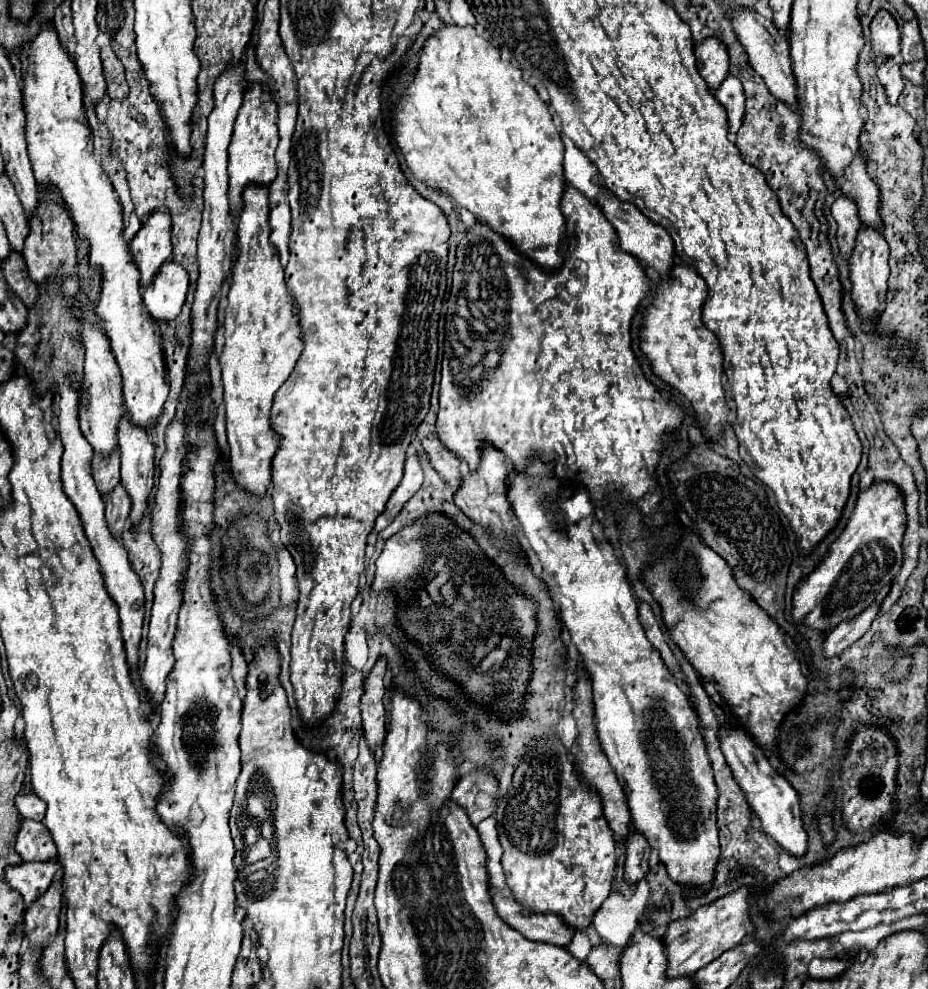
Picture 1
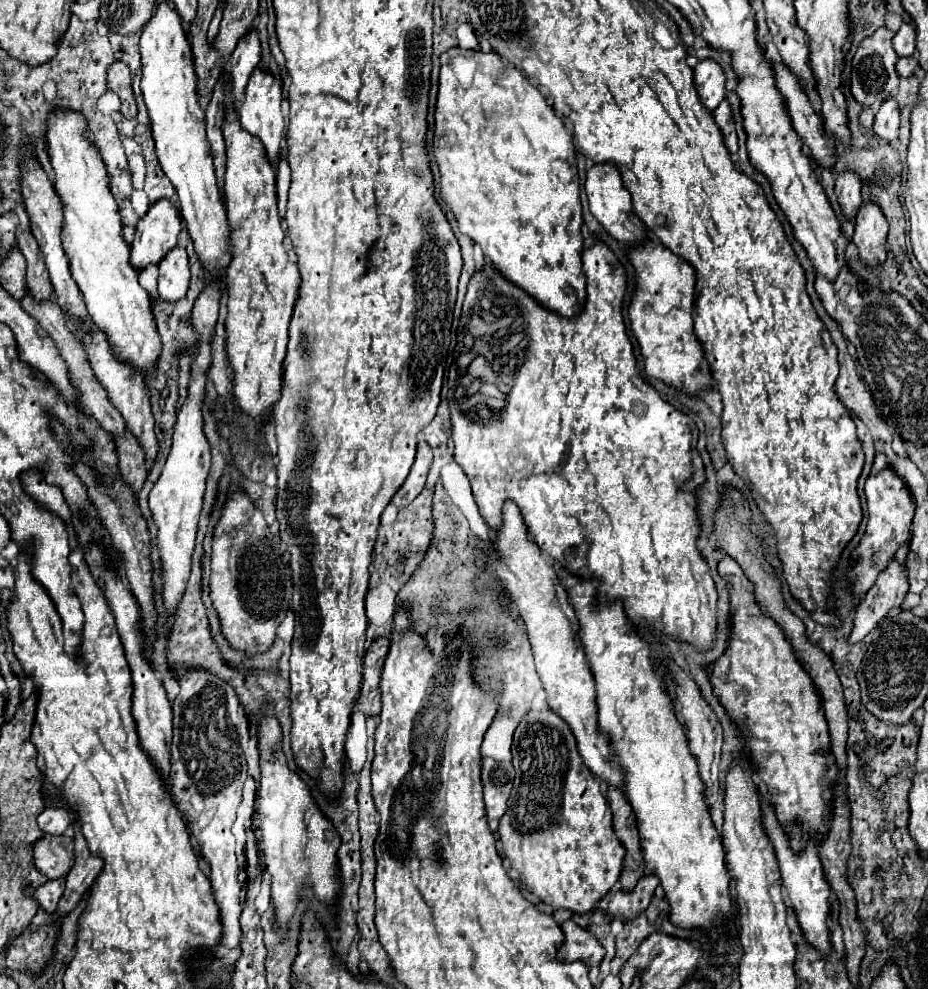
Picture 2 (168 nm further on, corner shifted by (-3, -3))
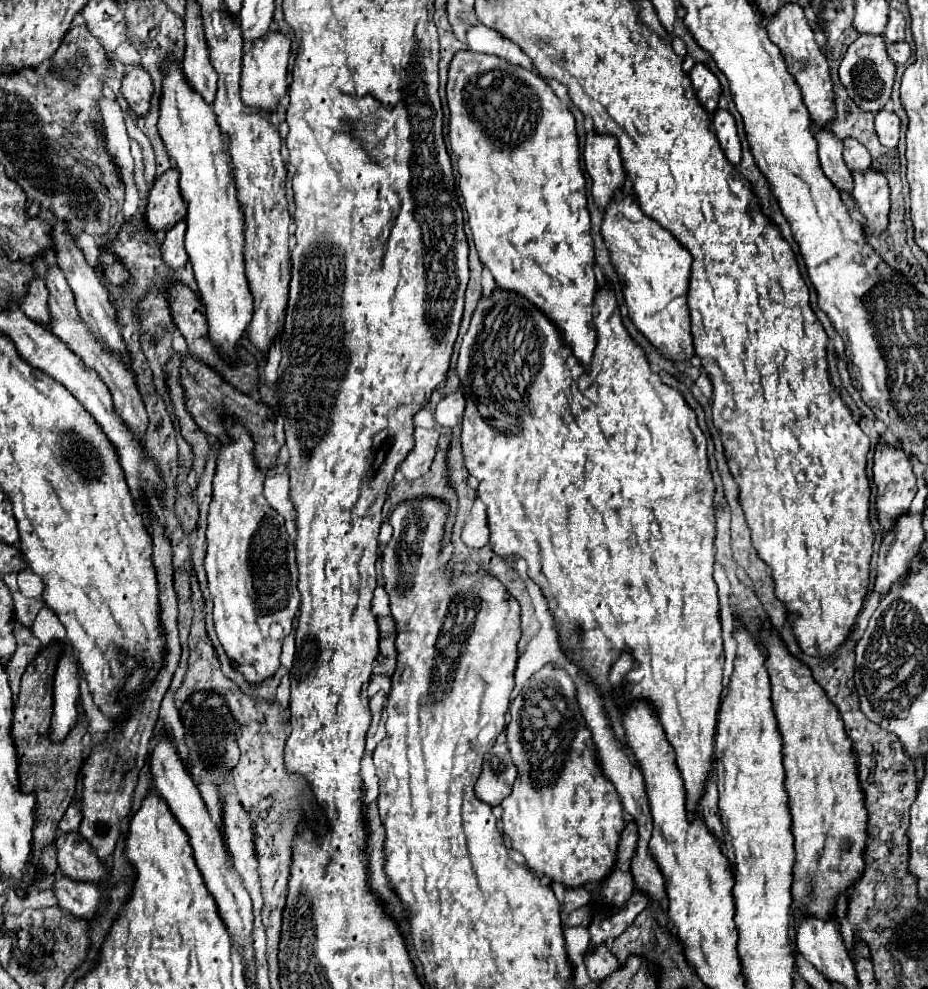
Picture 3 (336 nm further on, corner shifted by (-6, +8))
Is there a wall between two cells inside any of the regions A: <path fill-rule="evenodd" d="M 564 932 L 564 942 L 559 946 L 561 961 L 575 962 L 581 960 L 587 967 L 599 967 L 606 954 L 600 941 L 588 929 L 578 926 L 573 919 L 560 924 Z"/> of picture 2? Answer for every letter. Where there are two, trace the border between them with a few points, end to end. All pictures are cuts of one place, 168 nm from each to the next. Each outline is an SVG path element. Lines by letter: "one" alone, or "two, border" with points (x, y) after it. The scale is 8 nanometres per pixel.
A: one

